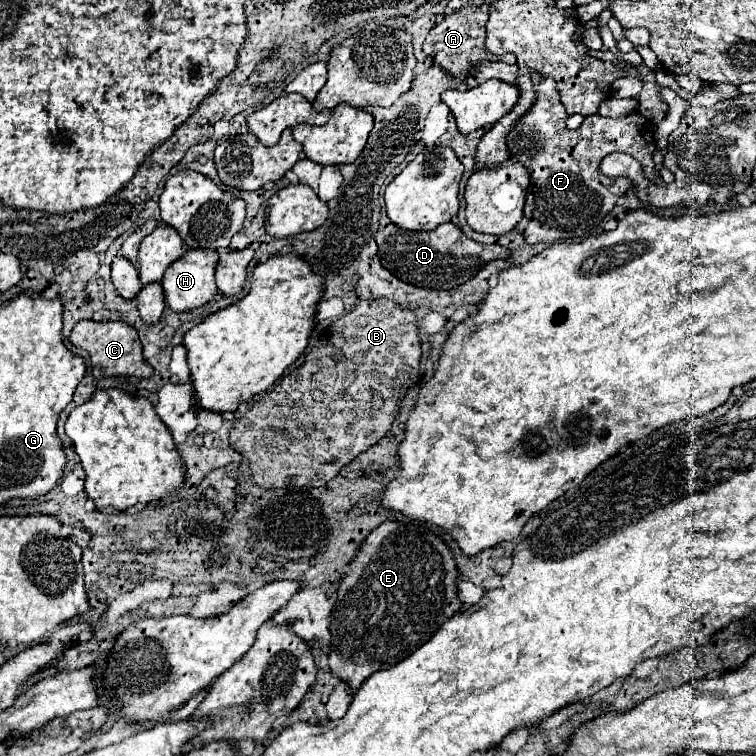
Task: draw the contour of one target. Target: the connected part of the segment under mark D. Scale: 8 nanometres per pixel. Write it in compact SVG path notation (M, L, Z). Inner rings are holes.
M445 222L431 232L409 232L397 228L395 224L389 224L377 232L375 240L379 246L381 264L393 276L413 286L437 290L455 288L473 278L485 264L511 256L511 252L503 246L485 246L475 240L469 240L453 222Z

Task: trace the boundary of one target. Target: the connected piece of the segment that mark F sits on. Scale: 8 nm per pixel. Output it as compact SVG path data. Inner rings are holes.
M531 74L535 88L535 102L531 108L511 126L507 136L509 158L521 162L529 176L531 186L527 190L525 202L525 242L559 242L559 240L585 240L603 218L615 208L617 192L613 190L613 178L601 176L599 160L611 152L625 152L633 156L647 176L647 180L657 180L657 170L653 156L657 152L653 138L653 122L639 112L621 118L603 118L599 114L585 116L577 130L565 126L567 112L557 98L557 88L551 78Z

